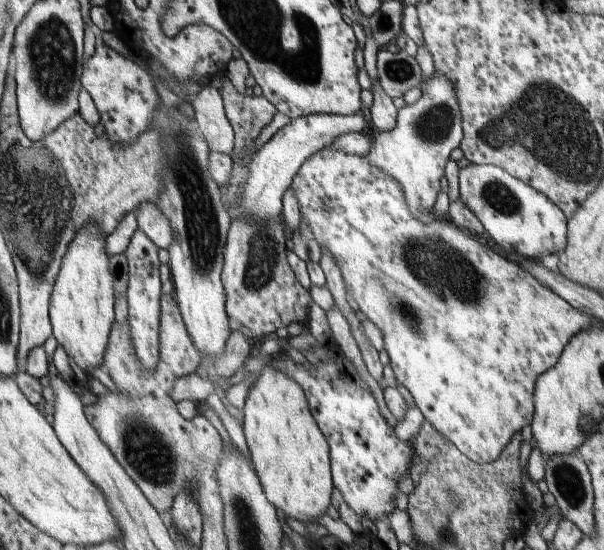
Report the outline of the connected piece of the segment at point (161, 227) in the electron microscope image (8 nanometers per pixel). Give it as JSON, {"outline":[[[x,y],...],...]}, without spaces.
{"outline":[[[141,203],[136,212],[137,226],[156,243],[156,246],[168,250],[174,240],[168,217],[157,208],[156,203]]]}

